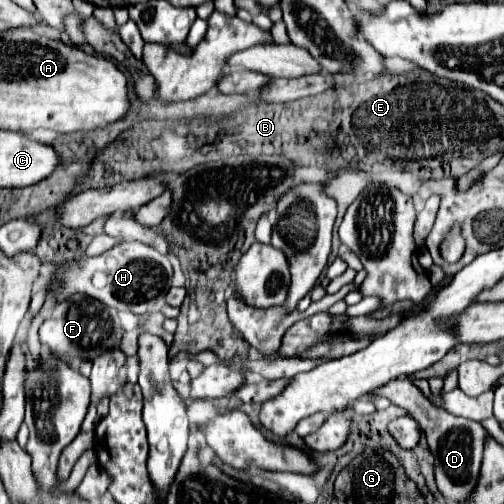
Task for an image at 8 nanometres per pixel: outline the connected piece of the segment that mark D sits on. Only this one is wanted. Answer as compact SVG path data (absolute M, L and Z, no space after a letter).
M398 378L378 390L374 390L370 396L386 396L392 400L392 404L404 408L408 416L412 416L418 426L422 428L430 452L434 456L434 472L436 472L436 484L438 490L444 494L444 498L462 502L466 498L466 492L474 486L474 480L478 478L478 468L482 464L482 448L484 448L484 428L480 428L480 422L468 420L468 418L458 418L448 414L446 410L432 406L430 400L406 378Z

